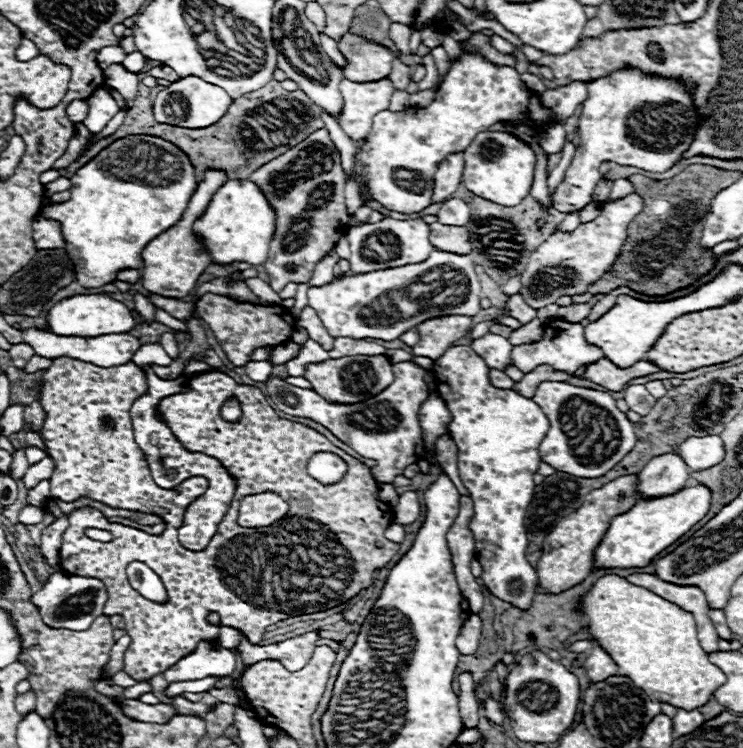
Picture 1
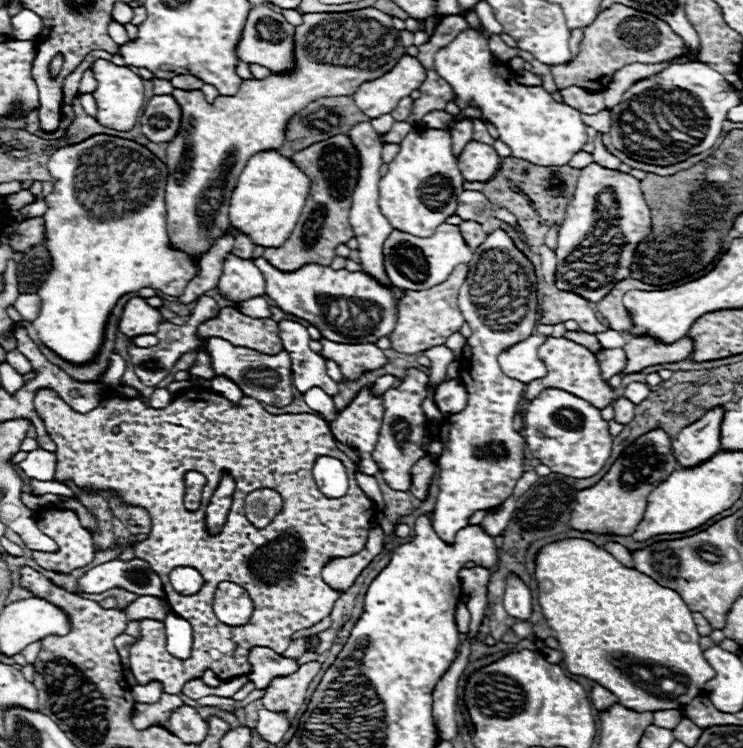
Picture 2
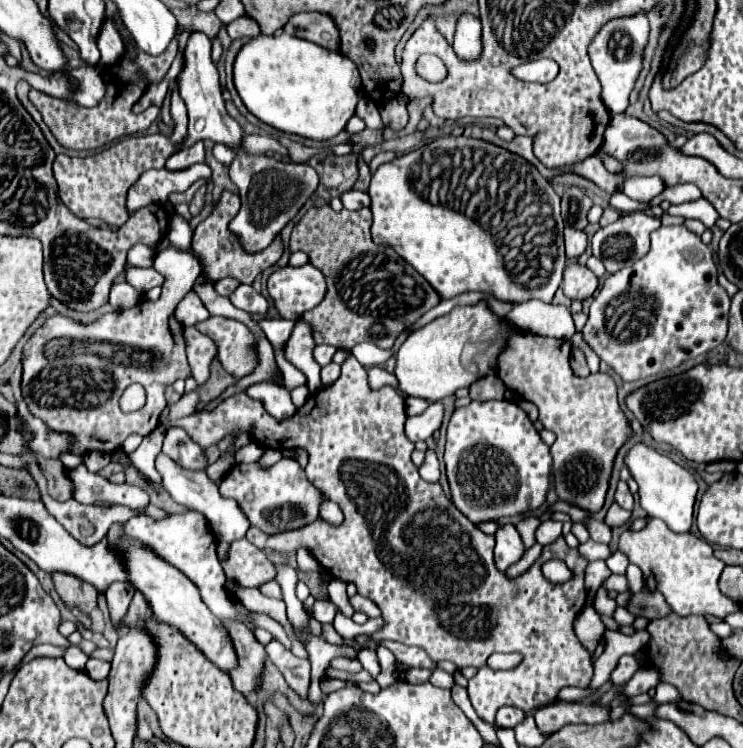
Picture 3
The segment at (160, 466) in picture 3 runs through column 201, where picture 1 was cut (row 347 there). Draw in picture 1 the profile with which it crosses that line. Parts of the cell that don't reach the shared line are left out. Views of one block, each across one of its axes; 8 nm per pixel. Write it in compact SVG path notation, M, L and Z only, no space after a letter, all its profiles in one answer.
M486 334L478 340L472 340L472 350L476 350L476 354L480 354L484 358L484 362L488 362L490 368L498 368L504 370L506 364L512 364L510 354L512 354L512 344L498 336L498 334Z

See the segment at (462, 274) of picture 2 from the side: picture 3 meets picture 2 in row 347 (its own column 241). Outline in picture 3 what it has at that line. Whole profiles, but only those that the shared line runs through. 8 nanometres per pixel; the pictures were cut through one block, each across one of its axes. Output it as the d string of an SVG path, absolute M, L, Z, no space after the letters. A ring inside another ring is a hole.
M348 354L348 358L342 362L340 378L312 394L306 404L286 420L276 422L266 414L258 400L252 400L246 392L240 392L232 398L226 398L212 412L196 412L170 422L170 426L184 426L188 436L196 440L202 450L208 450L226 436L236 438L242 432L246 432L264 448L308 450L310 460L306 466L306 476L316 488L324 492L324 496L328 496L328 500L334 500L342 508L344 522L334 528L324 520L316 520L300 530L274 536L264 534L258 528L250 528L246 538L260 550L268 548L282 554L306 548L334 578L356 582L358 594L370 598L386 620L384 628L372 634L374 640L388 638L406 646L418 646L426 650L432 660L450 660L460 668L476 666L478 674L470 680L470 702L476 714L490 726L494 726L494 716L500 706L512 704L524 712L530 712L554 702L564 686L588 688L592 680L592 662L573 629L574 619L587 601L582 576L588 560L582 558L578 550L568 548L564 536L560 536L552 544L543 547L542 556L528 572L524 572L524 576L508 578L504 572L500 572L494 564L492 536L474 528L474 524L444 496L440 484L430 484L420 478L418 468L410 458L414 444L404 434L404 420L404 400L394 392L394 388L384 386L380 390L372 390L368 386L364 366L352 354ZM550 558L564 560L574 576L564 584L552 584L546 580L544 586L538 586L540 578L544 578L540 566ZM438 608L444 608L444 616L438 616ZM492 652L518 652L522 654L522 662L512 670L492 670L486 666L486 660Z

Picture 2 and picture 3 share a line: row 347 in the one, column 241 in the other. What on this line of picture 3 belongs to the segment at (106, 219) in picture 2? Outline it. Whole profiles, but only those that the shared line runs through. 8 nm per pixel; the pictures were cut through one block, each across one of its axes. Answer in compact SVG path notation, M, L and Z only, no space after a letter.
M288 34L250 38L236 54L234 86L258 120L310 140L328 140L340 134L362 98L358 68L352 60Z

